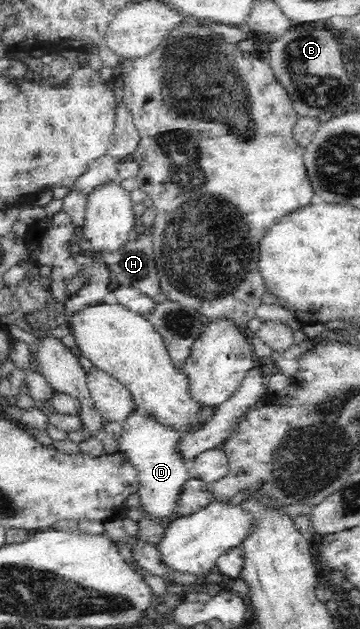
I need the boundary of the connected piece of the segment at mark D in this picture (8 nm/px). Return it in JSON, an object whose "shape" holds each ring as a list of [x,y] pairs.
{"shape":[[[136,408],[121,423],[121,426],[123,432],[118,439],[120,451],[126,453],[130,462],[140,470],[138,497],[140,498],[142,511],[148,519],[154,521],[174,521],[178,518],[177,511],[182,497],[183,485],[190,479],[188,468],[184,465],[184,461],[179,458],[179,454],[175,452],[182,434],[158,424],[139,408]]]}

